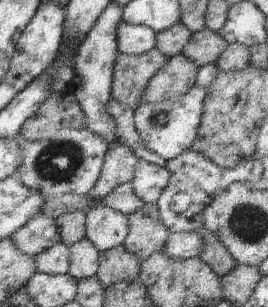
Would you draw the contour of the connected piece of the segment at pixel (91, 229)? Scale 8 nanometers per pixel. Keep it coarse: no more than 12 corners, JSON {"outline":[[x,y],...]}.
{"outline":[[102,204],[86,212],[86,239],[99,251],[122,245],[128,217]]}

